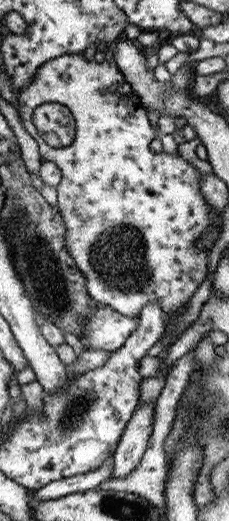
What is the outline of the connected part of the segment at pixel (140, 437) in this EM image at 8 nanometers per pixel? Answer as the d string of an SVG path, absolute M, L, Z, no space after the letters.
M154 400L137 406L126 422L113 452L112 477L127 475L139 464L152 433Z

